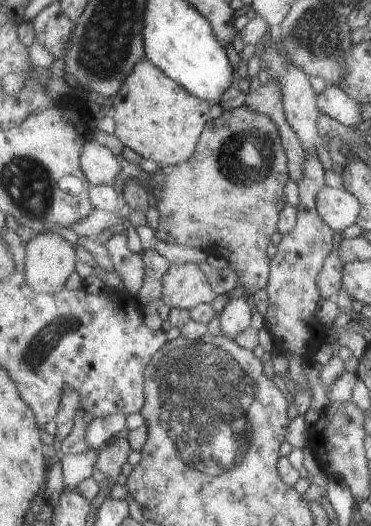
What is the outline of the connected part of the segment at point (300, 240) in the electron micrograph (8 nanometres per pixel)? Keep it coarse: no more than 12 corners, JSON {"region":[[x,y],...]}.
{"region":[[308,152],[299,220],[271,259],[268,330],[314,357],[329,327],[319,278],[339,234],[318,210],[326,168]]}

